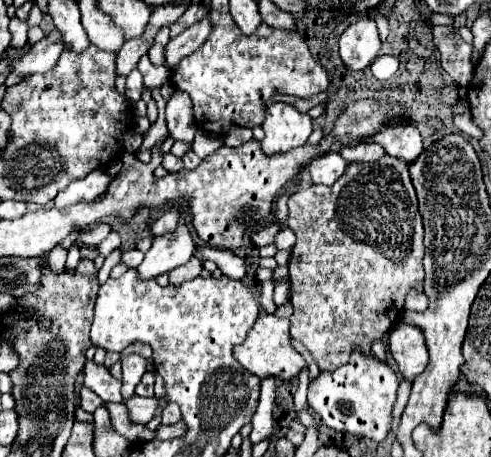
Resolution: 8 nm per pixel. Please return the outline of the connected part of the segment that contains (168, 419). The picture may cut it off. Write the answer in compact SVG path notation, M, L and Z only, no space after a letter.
M169 403L165 409L163 409L163 415L161 415L161 423L163 425L173 425L181 421L181 409L177 403Z

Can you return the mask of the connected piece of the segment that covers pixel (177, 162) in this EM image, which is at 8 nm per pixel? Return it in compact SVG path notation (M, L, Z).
M165 153L163 155L163 167L169 171L169 173L177 173L183 169L183 161L179 157L175 157L173 153Z

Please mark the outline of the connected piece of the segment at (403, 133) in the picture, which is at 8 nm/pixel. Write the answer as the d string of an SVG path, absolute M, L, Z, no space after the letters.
M413 125L391 127L389 131L381 131L381 135L377 135L375 143L379 143L391 157L405 161L407 165L411 165L423 153L421 135Z

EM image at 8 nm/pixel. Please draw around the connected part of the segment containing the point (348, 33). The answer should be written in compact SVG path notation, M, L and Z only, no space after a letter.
M363 17L349 25L339 39L339 53L349 71L361 71L377 57L381 39L373 19Z

